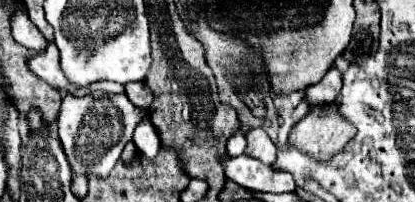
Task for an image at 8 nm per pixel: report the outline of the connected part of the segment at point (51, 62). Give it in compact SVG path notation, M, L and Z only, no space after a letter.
M51 43L47 45L45 53L39 53L39 55L33 55L27 59L27 67L43 81L47 81L53 89L59 89L59 91L67 91L71 93L73 87L71 83L65 79L65 75L61 73L59 69L59 51L57 47Z

